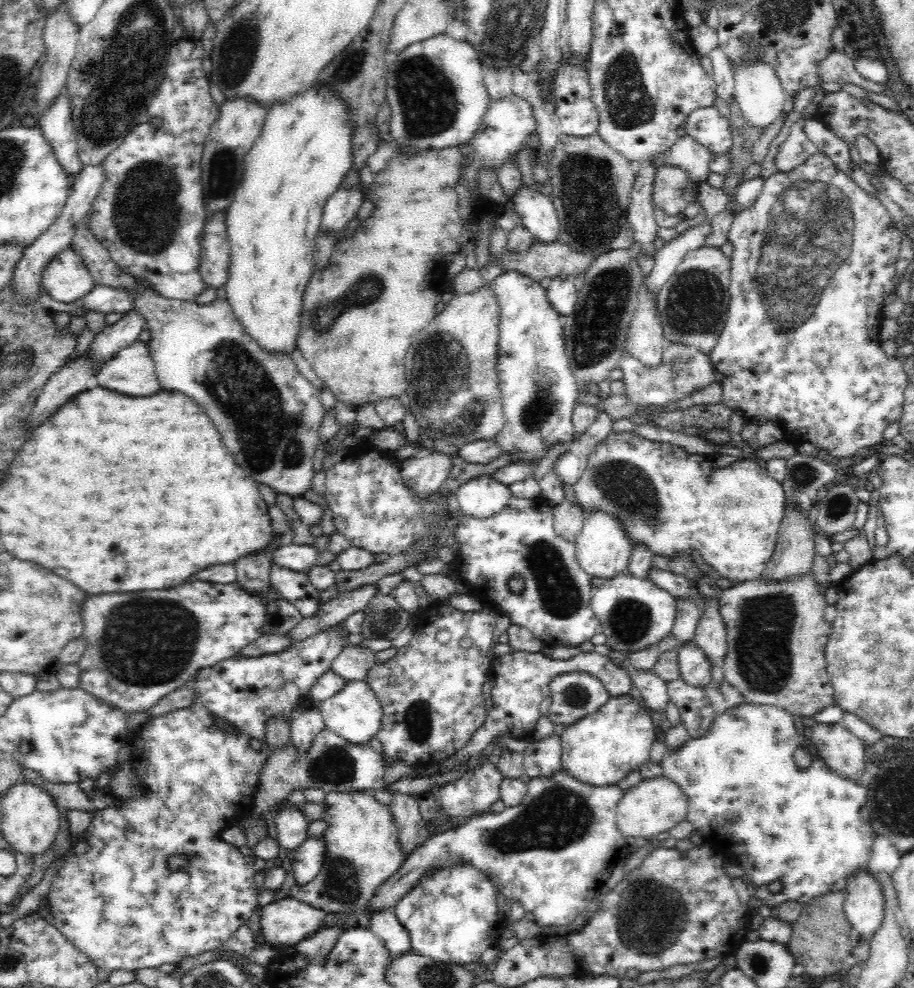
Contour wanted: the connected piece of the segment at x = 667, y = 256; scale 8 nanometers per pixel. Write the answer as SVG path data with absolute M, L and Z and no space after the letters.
M704 219L699 224L692 224L657 250L653 256L655 265L650 274L646 275L646 291L657 295L668 283L687 252L706 247L705 240L712 230L711 226L710 219Z

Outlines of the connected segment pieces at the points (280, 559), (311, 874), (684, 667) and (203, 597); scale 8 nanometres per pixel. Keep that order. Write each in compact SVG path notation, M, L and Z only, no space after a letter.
M294 542L279 546L271 555L272 565L293 572L304 572L310 566L315 566L318 554L314 546L305 546Z
M308 837L295 849L291 860L292 876L296 886L306 886L312 882L322 866L324 845L321 838Z
M695 641L681 643L676 651L680 677L684 677L686 682L692 683L694 686L702 686L712 680L712 675L710 675L711 662Z
M237 579L229 583L212 583L212 582L184 582L180 586L168 588L168 590L138 590L138 592L124 592L124 594L112 594L112 592L102 592L102 594L92 594L84 599L80 609L80 619L82 619L82 635L86 641L86 648L77 662L80 669L80 683L82 689L87 693L101 698L113 707L118 707L120 710L129 714L132 711L148 711L158 700L163 696L170 694L173 690L180 688L186 684L190 684L196 674L204 668L212 668L218 662L224 662L228 658L235 658L237 654L245 646L252 644L257 639L263 636L262 626L268 613L268 606L276 600L282 599L280 590L270 586L265 591L246 590L238 583Z

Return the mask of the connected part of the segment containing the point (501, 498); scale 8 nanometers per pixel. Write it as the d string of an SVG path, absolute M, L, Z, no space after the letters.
M481 474L458 487L459 513L475 518L490 518L498 514L512 497L509 486L496 481L491 474Z

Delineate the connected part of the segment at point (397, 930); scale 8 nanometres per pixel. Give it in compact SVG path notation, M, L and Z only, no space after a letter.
M394 907L369 917L369 929L380 939L391 957L410 952L408 931L400 924Z

